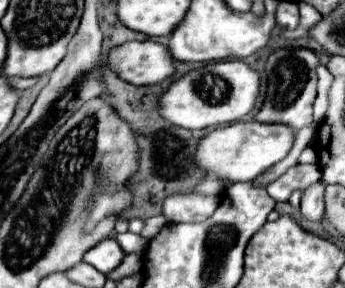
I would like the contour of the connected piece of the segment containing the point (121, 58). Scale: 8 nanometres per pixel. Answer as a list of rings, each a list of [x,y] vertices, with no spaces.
[[[128,41],[108,51],[108,69],[132,85],[154,85],[174,71],[174,61],[156,41]]]

